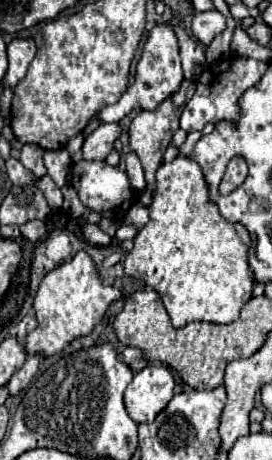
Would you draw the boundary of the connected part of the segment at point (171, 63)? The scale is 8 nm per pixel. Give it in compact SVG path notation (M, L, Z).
M164 23L154 25L150 29L146 41L144 41L142 55L140 55L140 59L136 63L136 79L134 79L132 87L128 87L128 91L120 97L118 103L104 107L100 111L100 117L96 121L90 121L90 125L84 129L84 135L90 135L104 121L114 123L114 121L124 119L134 107L154 111L164 99L168 99L170 95L174 95L180 89L182 79L184 79L184 75L182 75L182 67L180 67L180 55L178 55L178 43L176 43L174 31Z

